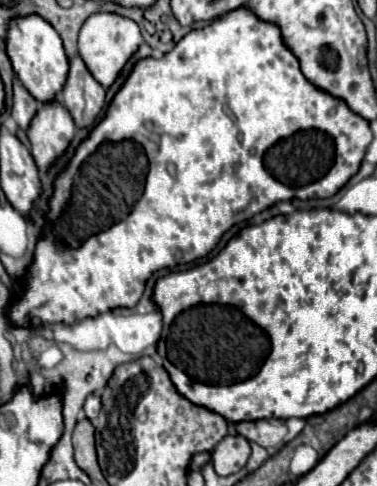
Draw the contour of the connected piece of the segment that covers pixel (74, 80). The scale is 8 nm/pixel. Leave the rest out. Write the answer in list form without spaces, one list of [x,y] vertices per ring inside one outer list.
[[[81,56],[69,58],[69,74],[59,100],[67,106],[79,128],[93,126],[97,114],[101,114],[105,106],[105,88],[99,86]]]

